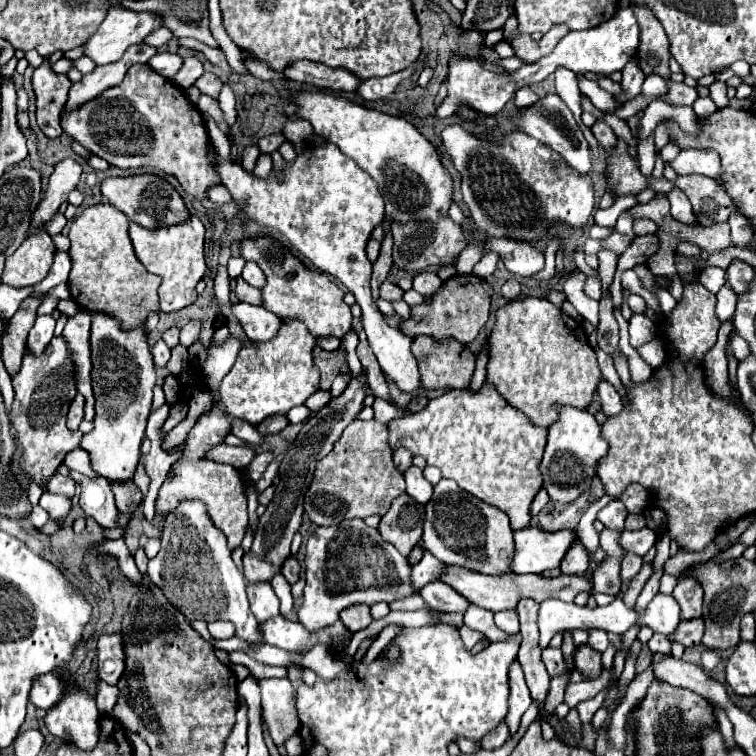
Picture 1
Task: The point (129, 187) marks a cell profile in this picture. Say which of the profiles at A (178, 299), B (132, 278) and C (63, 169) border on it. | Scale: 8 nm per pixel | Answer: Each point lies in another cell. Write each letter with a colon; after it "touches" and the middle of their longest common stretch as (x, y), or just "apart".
A: touches (159, 227)
B: touches (116, 209)
C: apart

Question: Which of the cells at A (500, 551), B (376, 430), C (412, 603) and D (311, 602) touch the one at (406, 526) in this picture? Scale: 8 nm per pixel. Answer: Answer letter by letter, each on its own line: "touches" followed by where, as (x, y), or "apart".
A: touches (423, 523)
B: touches (393, 501)
C: apart
D: touches (391, 543)

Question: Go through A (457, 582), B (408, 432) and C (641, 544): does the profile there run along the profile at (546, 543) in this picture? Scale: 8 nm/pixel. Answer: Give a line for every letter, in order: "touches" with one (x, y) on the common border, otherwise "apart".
A: touches (526, 573)
B: touches (521, 528)
C: apart

